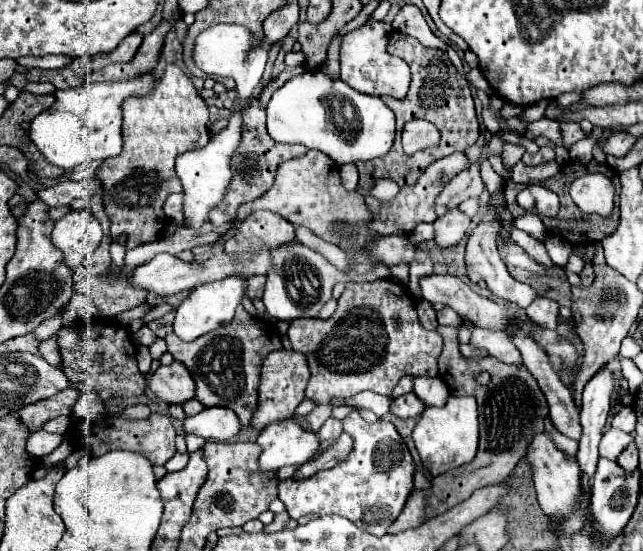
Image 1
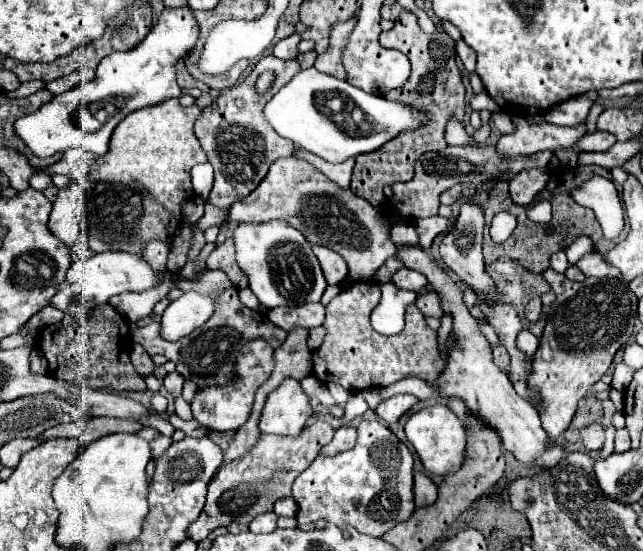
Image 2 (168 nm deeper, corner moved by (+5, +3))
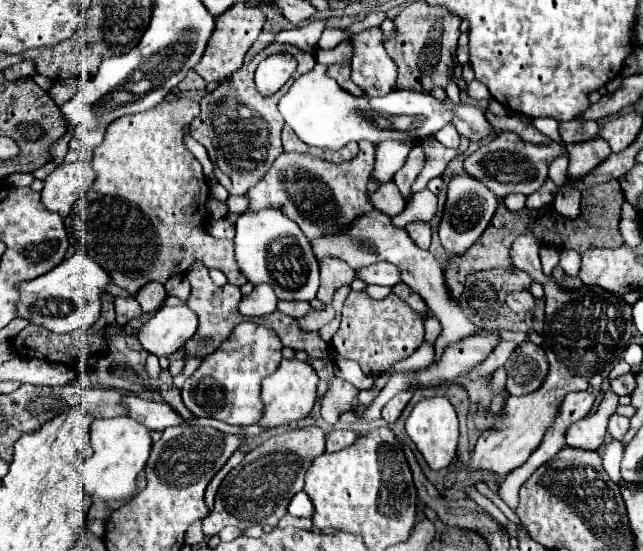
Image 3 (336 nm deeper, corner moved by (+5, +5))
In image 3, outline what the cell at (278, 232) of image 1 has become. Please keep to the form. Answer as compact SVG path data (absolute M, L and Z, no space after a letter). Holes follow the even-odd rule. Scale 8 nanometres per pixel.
M182 97L176 101L164 101L144 113L124 115L110 123L102 145L94 149L92 157L96 181L80 203L74 203L70 215L64 219L70 245L74 245L76 251L92 255L112 275L112 281L130 293L136 293L148 281L166 283L168 277L186 273L194 261L220 269L228 283L236 287L246 283L244 275L240 275L234 263L234 241L214 239L204 231L208 221L208 183L204 181L200 161L184 145L186 129L198 117L198 113L200 105Z

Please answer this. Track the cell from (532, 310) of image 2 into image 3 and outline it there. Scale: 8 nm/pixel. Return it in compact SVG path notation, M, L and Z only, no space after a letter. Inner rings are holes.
M518 291L518 293L510 293L506 297L506 303L514 313L528 313L534 309L536 299L532 297L530 291Z

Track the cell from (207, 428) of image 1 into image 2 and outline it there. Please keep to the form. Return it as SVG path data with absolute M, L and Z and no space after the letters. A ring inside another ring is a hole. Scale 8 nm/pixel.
M248 341L248 345L244 349L240 349L240 355L236 355L236 381L228 383L228 385L210 385L208 389L198 389L196 397L192 399L192 413L194 419L204 425L210 427L212 431L230 431L230 429L240 429L250 413L252 413L252 403L254 403L254 395L256 389L270 377L274 369L274 349L264 341Z

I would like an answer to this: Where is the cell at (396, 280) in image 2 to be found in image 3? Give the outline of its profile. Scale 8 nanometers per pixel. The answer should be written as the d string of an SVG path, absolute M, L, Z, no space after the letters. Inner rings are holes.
M374 263L368 267L360 269L360 279L366 283L376 283L376 285L388 285L394 287L400 283L400 269L392 263Z

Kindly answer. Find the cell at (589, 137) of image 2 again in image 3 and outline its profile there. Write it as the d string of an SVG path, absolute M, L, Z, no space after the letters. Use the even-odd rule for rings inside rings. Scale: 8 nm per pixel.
M568 121L564 125L560 125L560 135L564 139L564 143L582 143L582 141L590 141L596 139L598 135L598 123L576 123L576 121Z

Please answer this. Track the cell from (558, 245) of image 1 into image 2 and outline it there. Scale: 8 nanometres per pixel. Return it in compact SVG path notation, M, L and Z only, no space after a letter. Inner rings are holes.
M558 251L558 253L554 253L554 255L550 257L550 267L552 267L554 271L558 271L558 273L564 273L564 271L566 271L568 259L566 259L564 251Z

